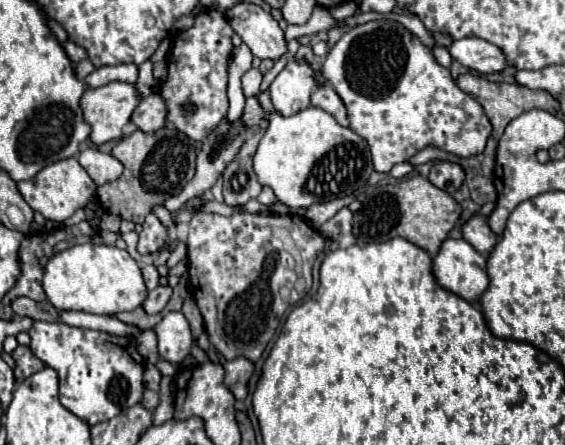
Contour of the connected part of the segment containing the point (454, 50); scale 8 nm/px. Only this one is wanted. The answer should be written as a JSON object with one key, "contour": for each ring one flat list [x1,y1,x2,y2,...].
{"contour":[[461,38,449,48,453,60,461,62,465,68,477,70,479,74,493,74,505,70,507,58,499,46,493,46,481,38]]}

